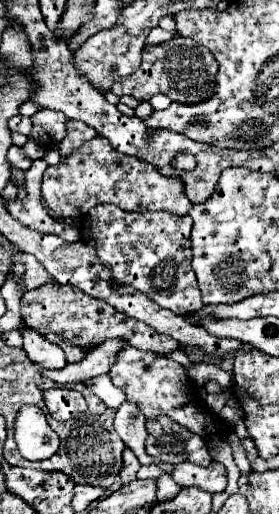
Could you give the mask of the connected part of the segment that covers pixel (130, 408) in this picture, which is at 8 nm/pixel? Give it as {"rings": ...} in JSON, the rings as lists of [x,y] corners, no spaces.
{"rings":[[[123,403],[117,413],[115,413],[115,431],[117,435],[121,437],[121,441],[131,447],[131,451],[137,455],[137,459],[143,463],[143,465],[149,465],[149,463],[157,463],[163,467],[165,473],[171,471],[171,465],[167,463],[161,463],[159,459],[153,459],[145,453],[145,439],[147,439],[147,429],[145,429],[145,417],[143,413],[139,413],[137,405],[131,405],[131,403]]]}

